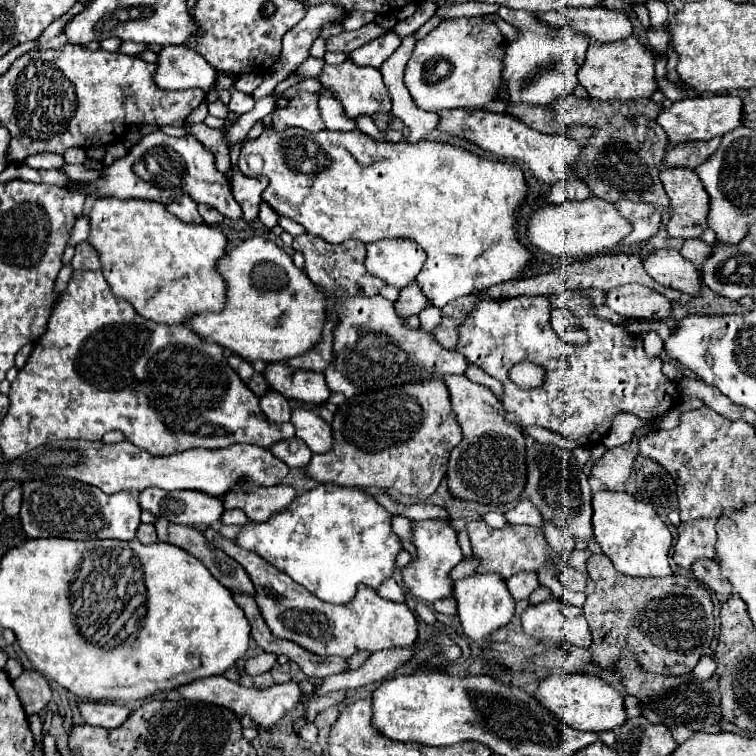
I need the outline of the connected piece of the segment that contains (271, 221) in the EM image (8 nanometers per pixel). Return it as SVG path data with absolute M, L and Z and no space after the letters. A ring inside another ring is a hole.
M262 201L259 208L258 218L268 228L272 229L278 224L278 214L268 203Z

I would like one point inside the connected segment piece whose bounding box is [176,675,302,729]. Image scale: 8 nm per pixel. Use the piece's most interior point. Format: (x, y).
(265, 707)

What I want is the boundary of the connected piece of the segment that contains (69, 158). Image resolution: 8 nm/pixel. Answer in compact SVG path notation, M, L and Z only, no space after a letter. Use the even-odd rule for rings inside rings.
M72 147L72 149L68 149L68 151L64 153L64 159L66 159L66 163L70 163L70 165L82 165L84 159L86 159L86 151L80 149L80 147Z

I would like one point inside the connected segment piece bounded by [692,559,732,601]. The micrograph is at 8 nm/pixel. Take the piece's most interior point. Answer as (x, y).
(706, 571)

